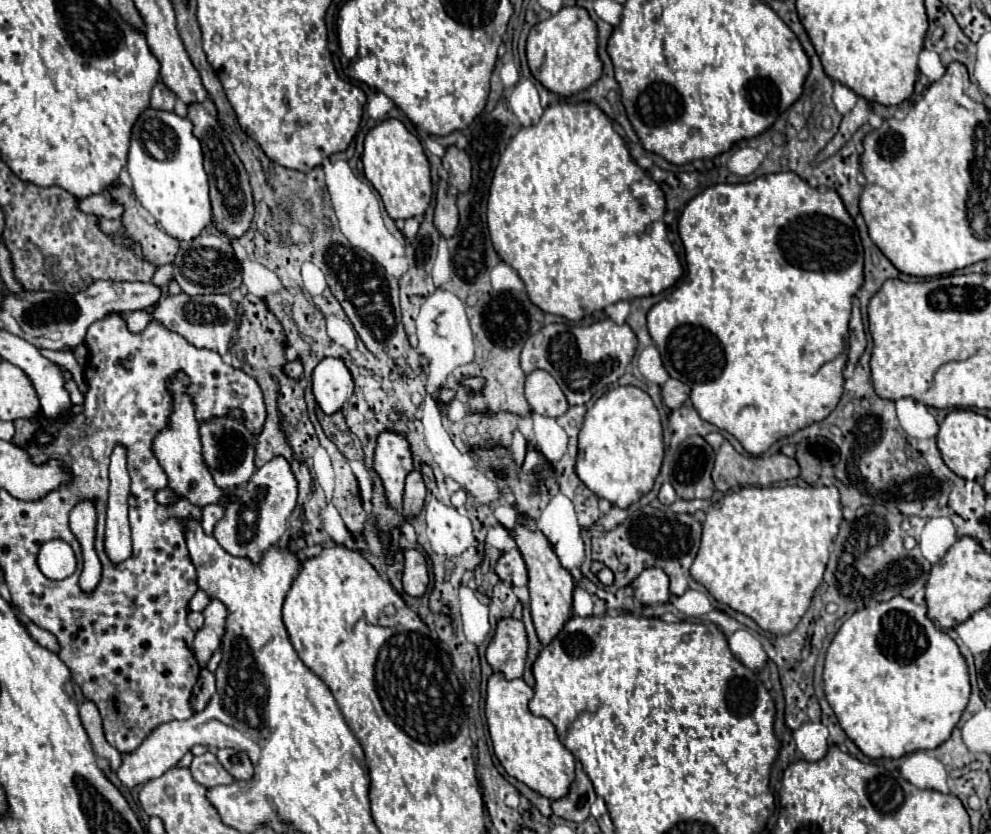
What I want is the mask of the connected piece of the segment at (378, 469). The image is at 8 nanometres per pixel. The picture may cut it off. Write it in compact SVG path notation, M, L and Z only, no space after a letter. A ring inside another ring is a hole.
M392 430L378 434L374 450L374 472L382 482L386 504L392 510L402 508L404 480L412 470L412 450L406 436Z

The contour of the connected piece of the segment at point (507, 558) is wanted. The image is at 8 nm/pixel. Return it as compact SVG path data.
M510 550L500 556L500 560L496 562L496 574L500 576L500 580L510 582L512 586L526 586L528 584L526 564L524 564L522 554L518 550Z

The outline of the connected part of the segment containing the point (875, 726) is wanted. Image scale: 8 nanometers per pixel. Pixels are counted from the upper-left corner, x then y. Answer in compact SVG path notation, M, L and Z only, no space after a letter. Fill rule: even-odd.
M894 596L888 602L880 602L872 608L862 608L858 612L854 612L844 624L842 628L836 632L834 640L828 646L826 652L826 664L824 664L824 692L826 692L826 700L830 702L842 730L846 732L846 736L868 756L868 758L902 758L904 754L916 752L916 750L928 750L928 748L936 748L942 742L946 742L954 730L954 726L958 724L968 698L970 698L970 674L968 674L968 666L964 656L960 654L956 642L942 630L936 630L934 622L928 618L926 608L914 604L912 600L904 598L904 596Z

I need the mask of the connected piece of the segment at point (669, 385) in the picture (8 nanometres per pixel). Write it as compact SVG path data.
M670 378L664 386L662 386L662 398L664 398L664 402L666 402L666 406L668 408L680 408L686 400L688 400L688 396L690 396L690 386L686 386L684 382L680 382L680 380L674 380L674 378Z

